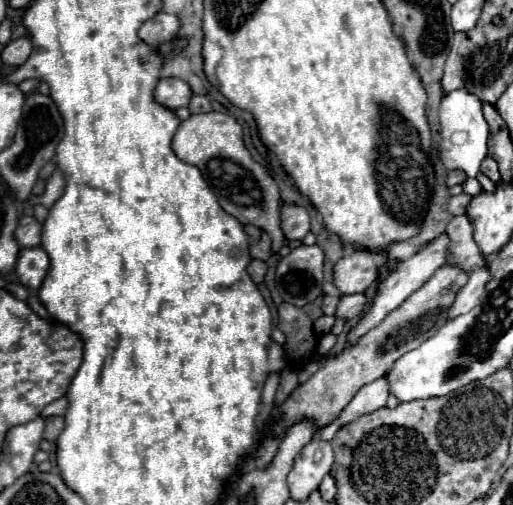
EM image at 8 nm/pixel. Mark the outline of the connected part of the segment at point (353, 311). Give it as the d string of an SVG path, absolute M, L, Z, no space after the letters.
M362 293L352 295L352 297L340 297L340 303L338 303L338 309L336 309L334 317L342 317L342 319L358 317L364 311L366 303L368 303L368 299Z

